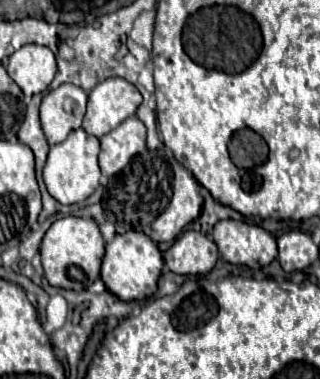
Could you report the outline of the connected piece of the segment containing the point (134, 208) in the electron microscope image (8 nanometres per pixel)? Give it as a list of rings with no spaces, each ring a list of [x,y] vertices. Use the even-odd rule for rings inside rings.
[[[169,149],[161,151],[145,151],[137,155],[117,179],[109,179],[107,193],[103,195],[103,207],[107,219],[113,221],[117,233],[125,231],[143,231],[155,243],[175,241],[179,233],[193,223],[201,213],[203,197],[201,185],[189,173]],[[167,179],[167,183],[165,183]],[[169,191],[169,193],[167,193]]]

